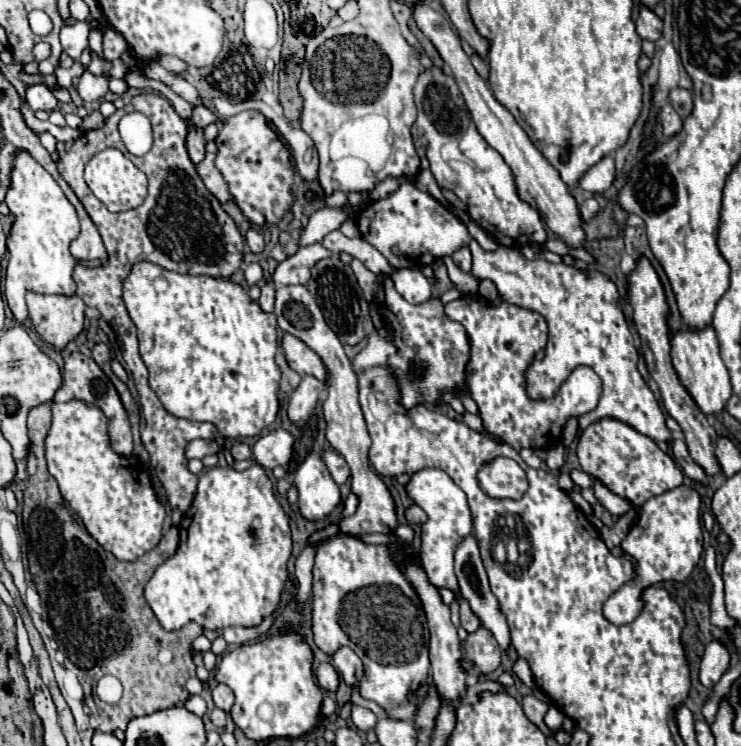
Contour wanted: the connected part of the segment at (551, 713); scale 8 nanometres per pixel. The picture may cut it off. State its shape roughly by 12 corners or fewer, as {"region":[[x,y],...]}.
{"region":[[549,707],[545,725],[561,729],[563,713],[557,707]]}

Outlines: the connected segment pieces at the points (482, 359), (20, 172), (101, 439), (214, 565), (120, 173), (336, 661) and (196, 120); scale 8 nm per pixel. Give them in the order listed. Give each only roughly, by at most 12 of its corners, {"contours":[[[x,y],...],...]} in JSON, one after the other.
{"contours":[[[479,295],[447,303],[473,341],[467,389],[515,451],[553,447],[597,407],[577,367],[551,399],[525,393],[549,337],[539,313]],[[29,155],[5,197],[5,297],[73,295],[75,207]],[[53,403],[49,473],[119,561],[159,545],[165,507],[107,417]],[[263,467],[199,475],[149,579],[163,629],[255,627],[291,529]],[[105,149],[85,181],[109,211],[129,211],[148,180],[121,151]],[[349,647],[333,653],[333,667],[349,687],[363,677],[363,663]],[[195,107],[193,125],[203,129],[215,123],[217,115],[207,107]]]}

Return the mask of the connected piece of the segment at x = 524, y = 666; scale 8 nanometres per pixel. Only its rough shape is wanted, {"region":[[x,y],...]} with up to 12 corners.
{"region":[[526,660],[513,663],[513,673],[529,688],[536,689]]}

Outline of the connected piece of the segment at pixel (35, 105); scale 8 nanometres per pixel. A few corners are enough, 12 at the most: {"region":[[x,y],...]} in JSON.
{"region":[[45,83],[31,85],[25,93],[27,105],[37,111],[53,111],[55,95]]}

